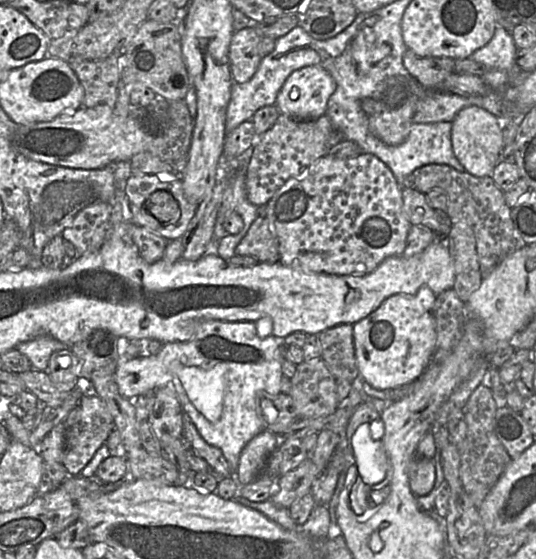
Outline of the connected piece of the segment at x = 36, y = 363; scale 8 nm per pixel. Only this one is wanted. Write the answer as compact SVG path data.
M42 335L22 342L16 348L29 359L32 369L38 371L47 371L50 357L54 352L71 349L50 335Z

